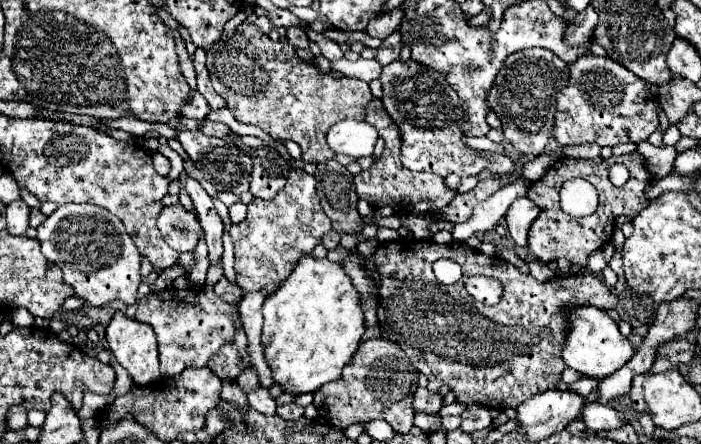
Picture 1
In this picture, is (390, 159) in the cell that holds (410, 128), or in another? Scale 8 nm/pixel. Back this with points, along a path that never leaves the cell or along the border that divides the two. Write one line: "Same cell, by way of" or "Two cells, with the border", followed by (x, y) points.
Two cells, with the border (381, 99), (388, 115), (400, 128), (400, 159), (405, 168), (412, 171), (437, 173), (440, 177), (444, 178)

